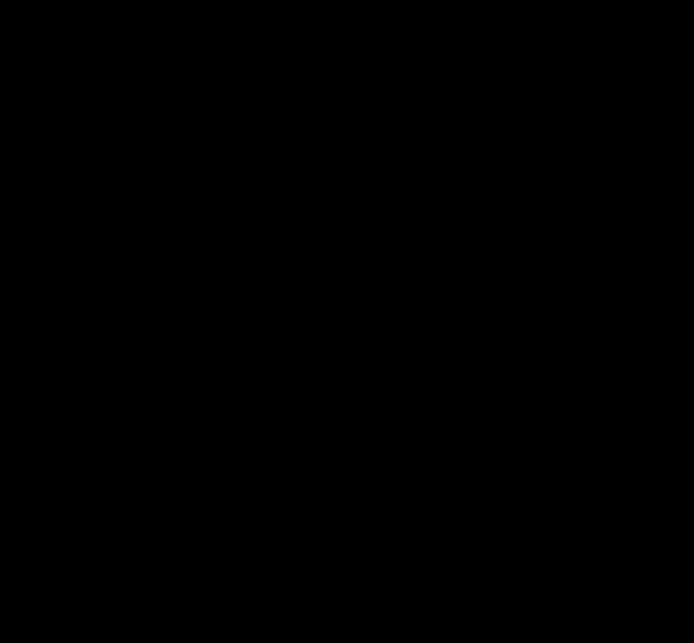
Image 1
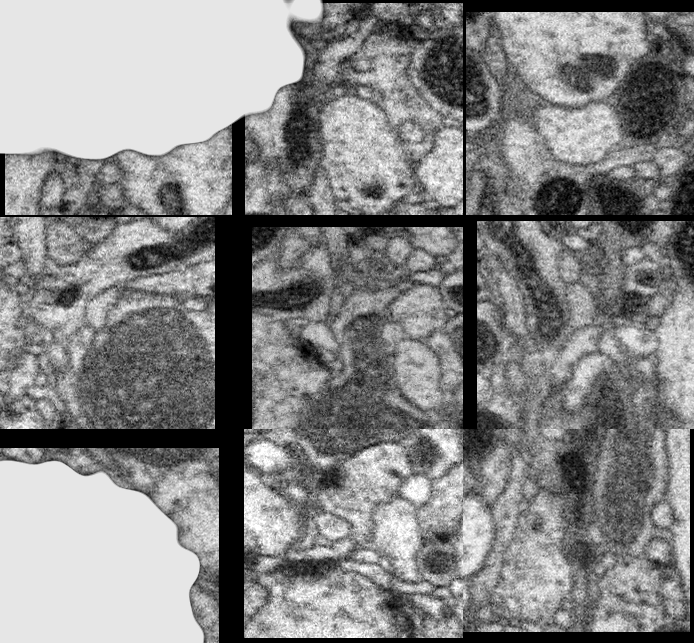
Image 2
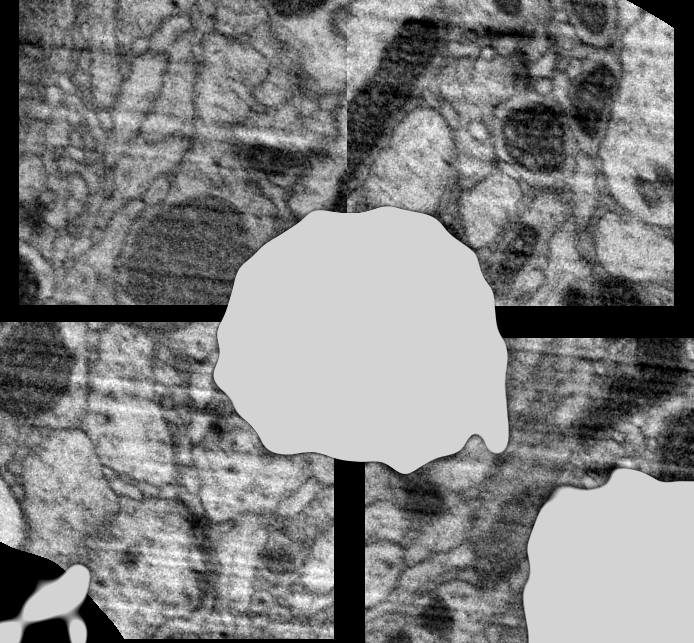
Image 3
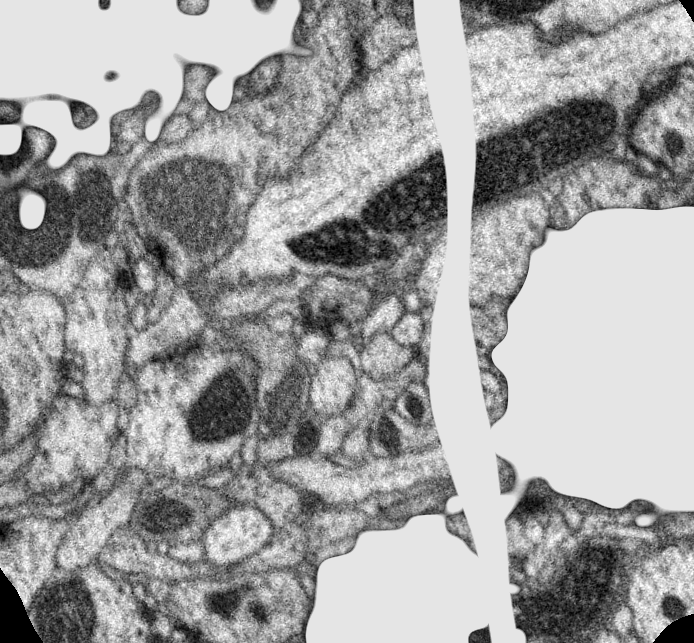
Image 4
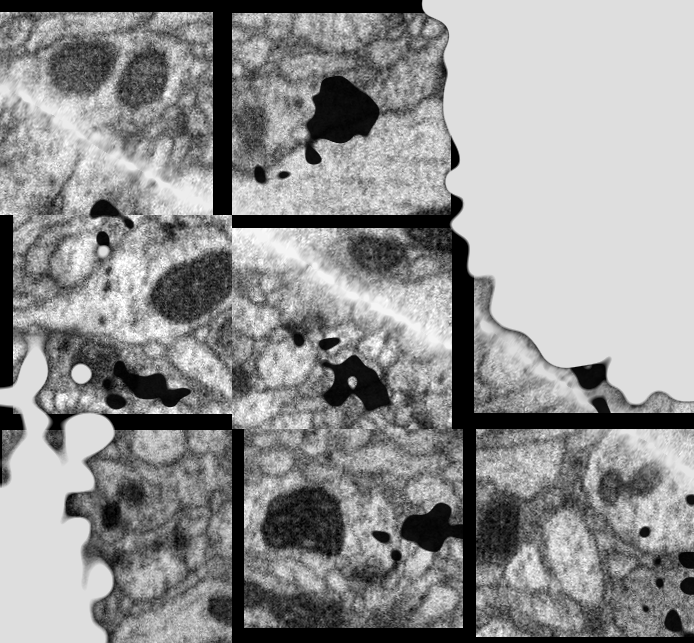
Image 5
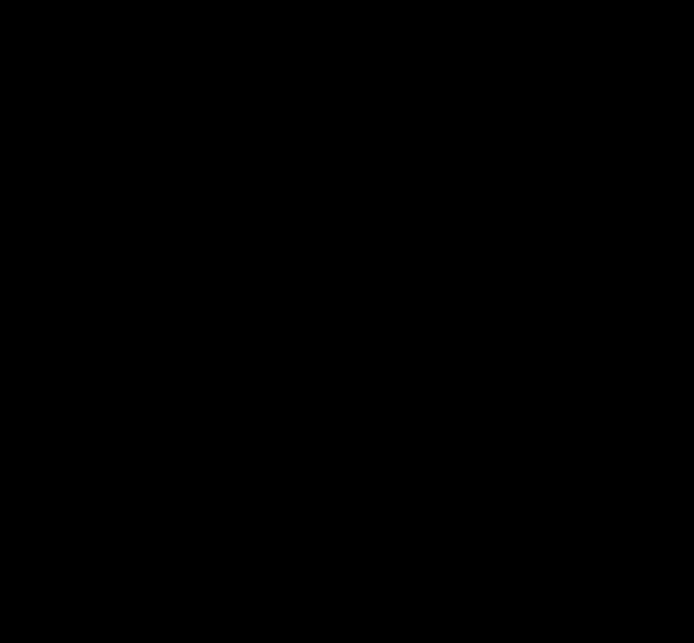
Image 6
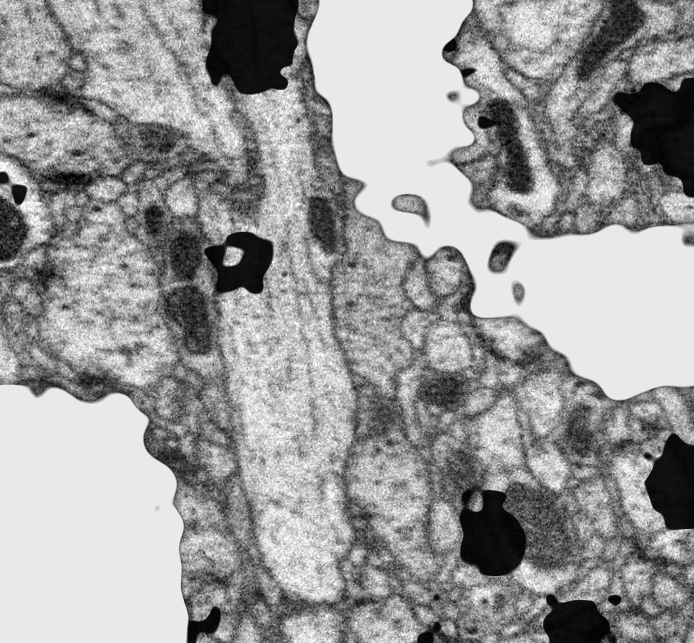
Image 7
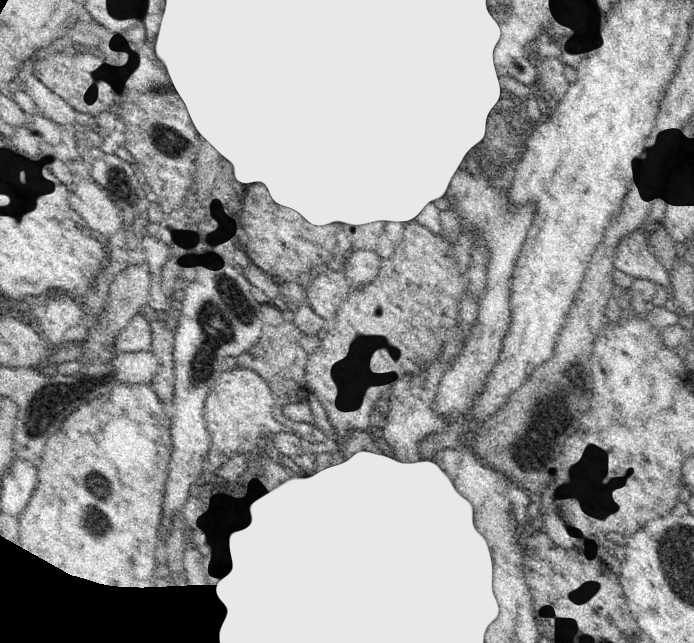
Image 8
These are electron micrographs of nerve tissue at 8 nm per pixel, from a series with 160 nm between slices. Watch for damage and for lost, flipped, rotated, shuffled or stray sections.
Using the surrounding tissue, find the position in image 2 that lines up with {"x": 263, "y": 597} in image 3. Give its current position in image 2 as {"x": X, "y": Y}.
{"x": 445, "y": 593}

